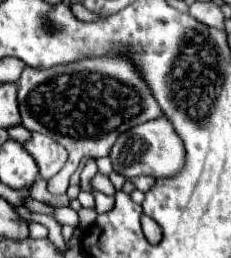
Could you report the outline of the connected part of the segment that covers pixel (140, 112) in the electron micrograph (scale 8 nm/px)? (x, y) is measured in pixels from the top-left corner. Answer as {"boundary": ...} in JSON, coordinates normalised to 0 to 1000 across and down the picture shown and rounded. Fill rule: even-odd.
{"boundary":[[[468,194],[442,217],[364,217],[303,248],[251,248],[199,271],[113,256],[87,310],[78,403],[95,488],[234,535],[294,581],[277,651],[208,698],[225,752],[268,752],[355,612],[468,605],[502,535],[632,465],[710,450],[615,302],[563,194]]]}

